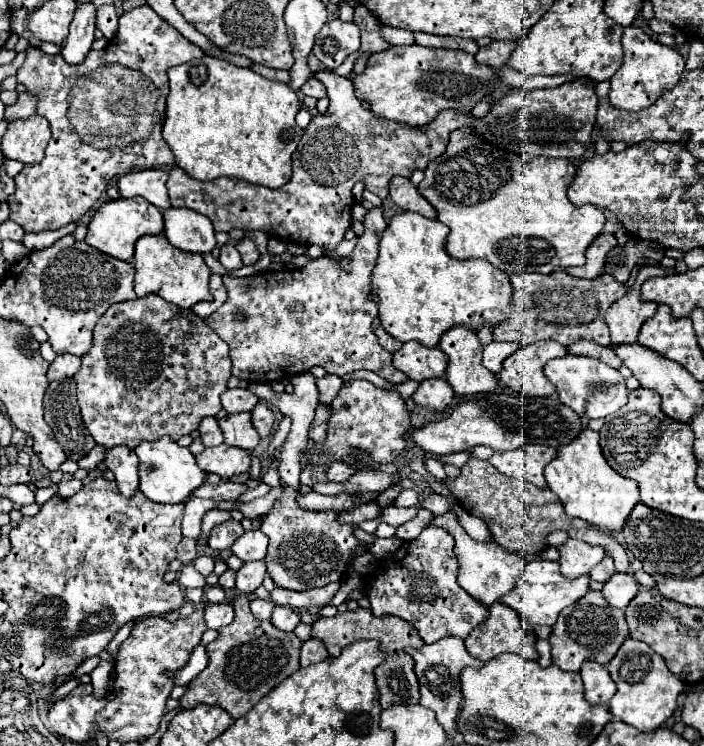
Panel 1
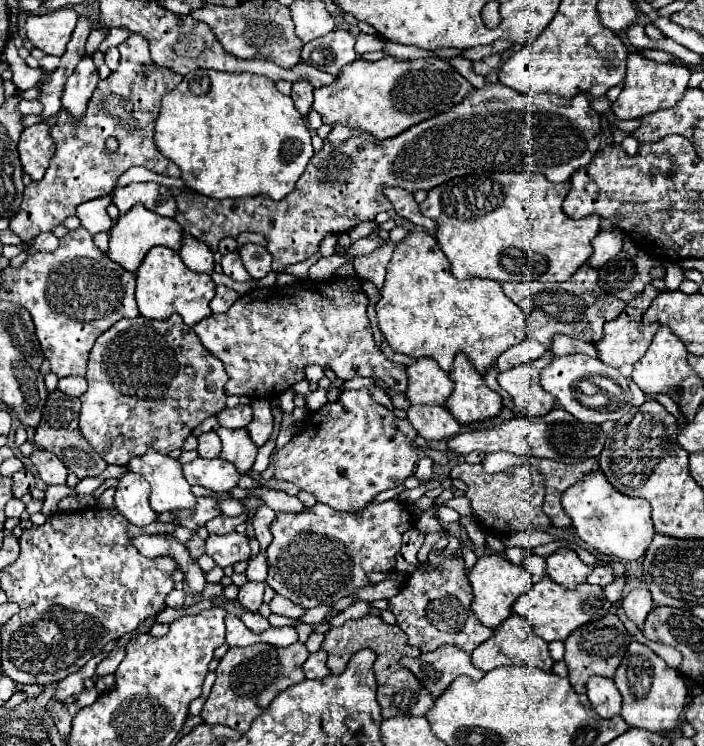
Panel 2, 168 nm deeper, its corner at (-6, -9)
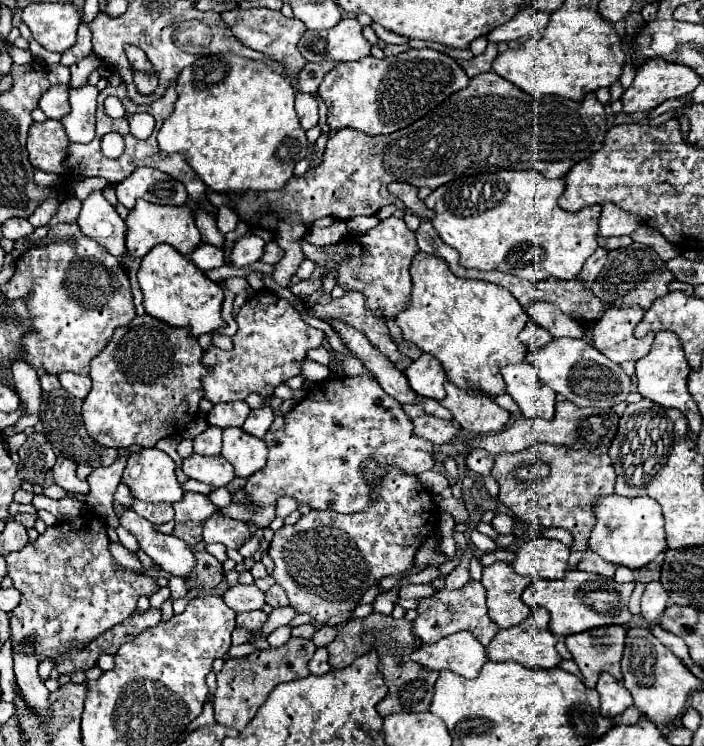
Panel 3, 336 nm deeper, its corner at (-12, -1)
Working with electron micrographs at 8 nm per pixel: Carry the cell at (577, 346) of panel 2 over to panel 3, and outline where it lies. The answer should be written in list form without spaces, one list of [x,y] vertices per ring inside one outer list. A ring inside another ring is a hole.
[[[532,303],[526,313],[532,321],[542,325],[552,337],[584,337],[584,327],[578,325],[572,317],[564,315],[558,307],[552,307],[550,303]]]

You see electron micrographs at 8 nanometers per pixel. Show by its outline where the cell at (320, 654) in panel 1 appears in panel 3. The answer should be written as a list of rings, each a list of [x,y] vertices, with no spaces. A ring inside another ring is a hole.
[[[324,647],[316,649],[314,657],[310,659],[310,673],[312,675],[324,675],[330,671],[330,665],[328,665],[328,651]]]

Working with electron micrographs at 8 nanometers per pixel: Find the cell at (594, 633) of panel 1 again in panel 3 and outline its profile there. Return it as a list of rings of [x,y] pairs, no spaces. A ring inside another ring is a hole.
[[[622,625],[598,627],[580,635],[568,635],[564,639],[576,665],[580,667],[586,687],[596,687],[600,673],[610,673],[614,679],[622,679],[620,659],[624,651],[626,629]]]

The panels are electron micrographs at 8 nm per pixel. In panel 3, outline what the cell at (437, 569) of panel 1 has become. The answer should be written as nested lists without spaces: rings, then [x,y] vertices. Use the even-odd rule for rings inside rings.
[[[468,581],[462,589],[456,591],[438,591],[432,597],[424,597],[418,599],[418,617],[414,621],[414,635],[420,637],[424,643],[436,643],[438,639],[458,633],[462,629],[472,631],[476,635],[476,639],[486,647],[494,635],[500,631],[500,627],[490,621],[488,611],[486,611],[486,589],[482,587],[480,581]]]

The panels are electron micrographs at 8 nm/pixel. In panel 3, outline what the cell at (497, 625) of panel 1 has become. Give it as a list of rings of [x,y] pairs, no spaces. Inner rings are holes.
[[[538,607],[522,623],[518,623],[514,627],[508,627],[508,629],[500,629],[498,635],[492,639],[492,643],[486,647],[488,659],[490,661],[516,661],[524,667],[534,667],[534,669],[554,669],[554,667],[558,667],[562,657],[556,651],[558,639],[548,629],[548,621],[550,621],[548,611],[544,611],[544,607]]]

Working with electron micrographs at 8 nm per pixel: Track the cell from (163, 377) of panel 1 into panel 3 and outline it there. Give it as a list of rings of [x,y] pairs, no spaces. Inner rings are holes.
[[[150,315],[136,317],[130,325],[116,329],[106,349],[92,359],[92,391],[82,403],[82,419],[88,435],[104,447],[154,447],[160,439],[182,433],[196,417],[202,399],[200,379],[208,369],[200,363],[204,351],[184,327],[170,327]]]

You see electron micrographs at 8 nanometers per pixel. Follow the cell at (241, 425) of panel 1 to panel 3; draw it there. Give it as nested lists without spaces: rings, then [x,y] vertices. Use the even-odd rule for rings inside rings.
[[[240,427],[224,429],[222,457],[234,465],[236,477],[250,477],[266,465],[268,447],[262,439],[244,433]]]

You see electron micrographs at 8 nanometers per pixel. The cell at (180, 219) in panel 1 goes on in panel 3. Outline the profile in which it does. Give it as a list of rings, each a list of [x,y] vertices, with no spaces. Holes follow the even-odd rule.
[[[200,245],[196,247],[196,251],[190,255],[190,259],[194,261],[194,265],[202,271],[208,271],[208,269],[216,269],[216,267],[222,267],[226,261],[224,261],[224,251],[220,247],[214,247],[214,245]]]

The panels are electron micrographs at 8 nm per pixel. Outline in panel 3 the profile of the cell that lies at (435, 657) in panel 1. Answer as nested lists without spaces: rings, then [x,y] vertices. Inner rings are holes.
[[[458,631],[432,645],[422,643],[404,661],[416,661],[432,671],[448,669],[466,679],[474,679],[488,659],[486,647],[470,631]]]

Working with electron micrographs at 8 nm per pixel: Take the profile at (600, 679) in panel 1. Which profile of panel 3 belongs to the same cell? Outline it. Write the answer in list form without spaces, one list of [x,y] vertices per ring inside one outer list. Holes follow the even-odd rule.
[[[608,673],[600,675],[596,691],[600,693],[600,713],[604,717],[616,717],[632,705],[630,691],[622,687],[622,681],[616,681]]]

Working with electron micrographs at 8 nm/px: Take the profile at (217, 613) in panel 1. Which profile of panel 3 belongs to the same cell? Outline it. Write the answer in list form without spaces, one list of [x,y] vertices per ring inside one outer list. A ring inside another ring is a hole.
[[[284,625],[284,627],[276,629],[274,633],[268,635],[268,645],[270,645],[270,647],[282,647],[282,645],[290,639],[290,631],[292,631],[290,625]]]

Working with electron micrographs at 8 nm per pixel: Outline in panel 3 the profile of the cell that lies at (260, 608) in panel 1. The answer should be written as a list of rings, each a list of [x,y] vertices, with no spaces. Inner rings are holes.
[[[248,611],[248,613],[238,613],[236,617],[236,627],[244,627],[250,631],[258,631],[264,621],[266,621],[266,613],[264,611]]]

